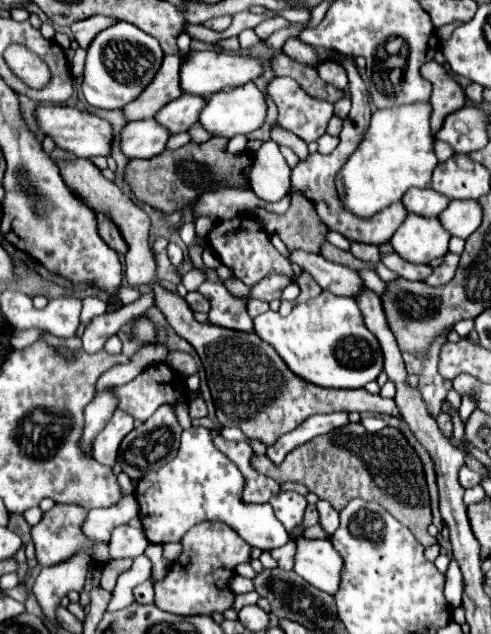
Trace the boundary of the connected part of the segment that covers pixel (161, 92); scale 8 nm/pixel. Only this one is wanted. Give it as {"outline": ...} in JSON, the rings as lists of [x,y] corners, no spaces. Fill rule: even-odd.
{"outline":[[[182,52],[174,56],[164,56],[162,68],[150,82],[150,86],[128,106],[124,106],[124,114],[128,120],[144,120],[154,118],[156,112],[178,98],[182,94],[182,88],[178,84],[178,72],[182,64]]]}

